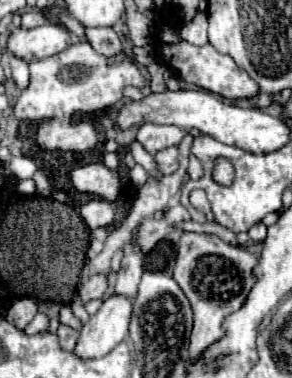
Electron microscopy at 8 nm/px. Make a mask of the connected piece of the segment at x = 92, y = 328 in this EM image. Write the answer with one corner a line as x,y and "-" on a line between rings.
110,296
102,308
82,326
74,354
82,360
102,358
128,336
132,302
126,296

